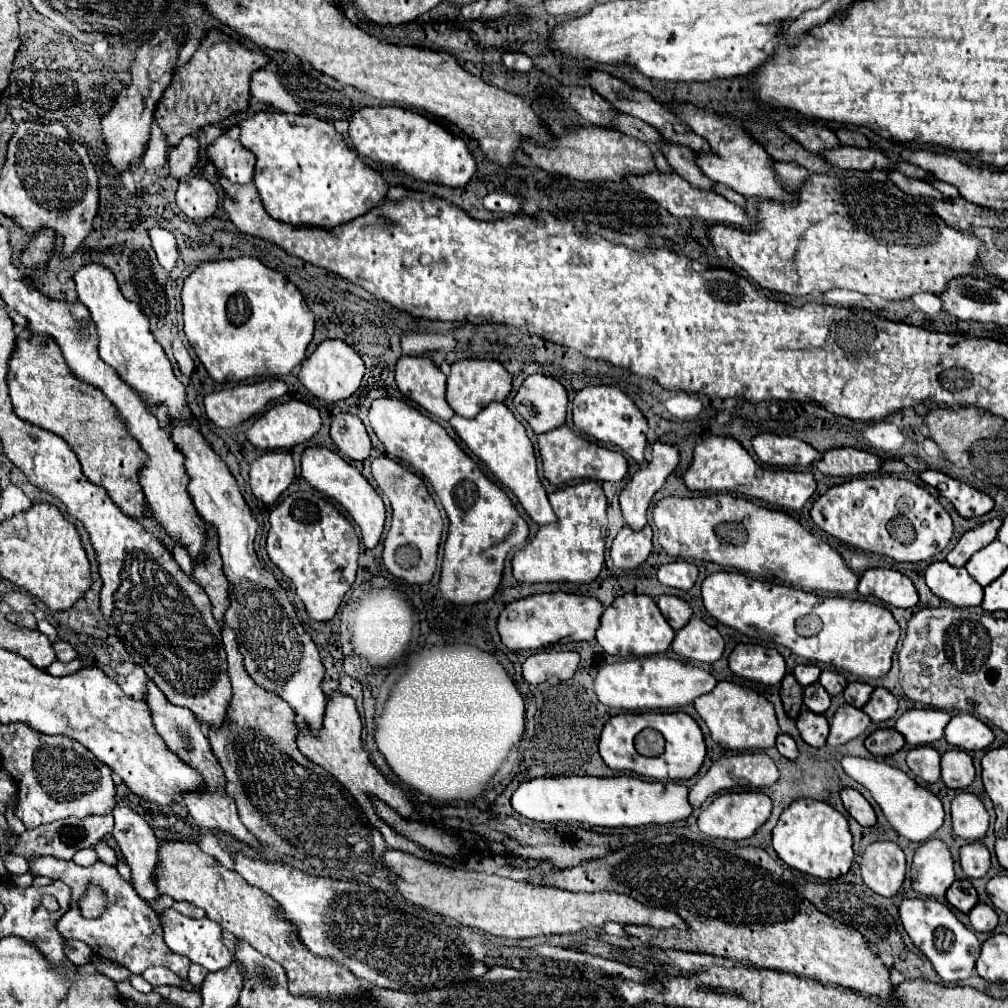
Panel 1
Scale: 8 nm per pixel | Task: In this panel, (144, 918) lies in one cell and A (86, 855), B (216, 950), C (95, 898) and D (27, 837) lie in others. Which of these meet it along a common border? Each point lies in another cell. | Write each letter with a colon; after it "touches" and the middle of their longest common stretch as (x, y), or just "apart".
A: touches (84, 865)
B: touches (167, 945)
C: touches (84, 894)
D: touches (51, 856)

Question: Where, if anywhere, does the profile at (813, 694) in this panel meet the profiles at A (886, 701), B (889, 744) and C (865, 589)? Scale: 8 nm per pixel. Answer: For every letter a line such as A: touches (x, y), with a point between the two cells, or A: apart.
A: apart
B: apart
C: apart

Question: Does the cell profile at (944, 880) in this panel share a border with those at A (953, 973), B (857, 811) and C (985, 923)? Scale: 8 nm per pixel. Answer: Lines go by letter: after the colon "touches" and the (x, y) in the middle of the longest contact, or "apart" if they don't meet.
A: touches (927, 897)
B: apart
C: apart

